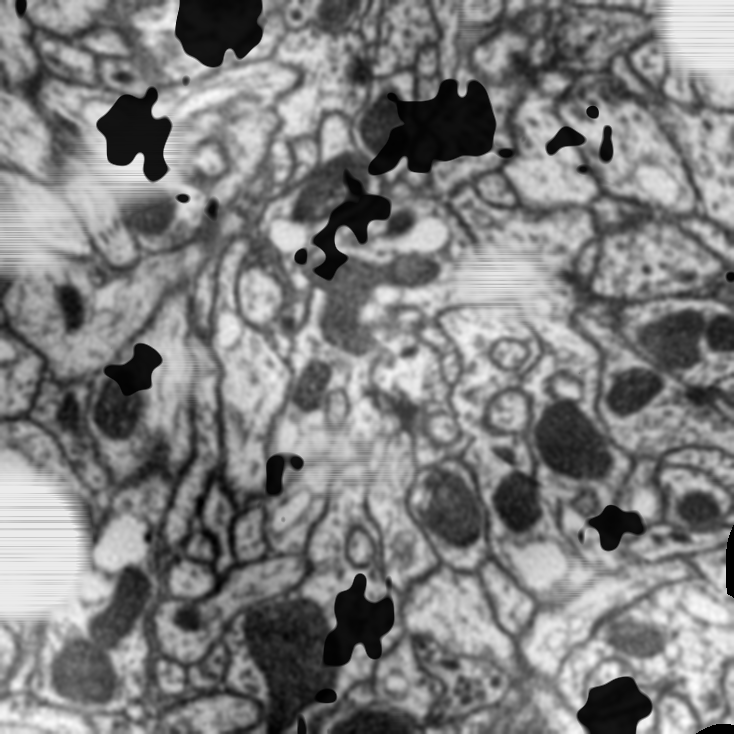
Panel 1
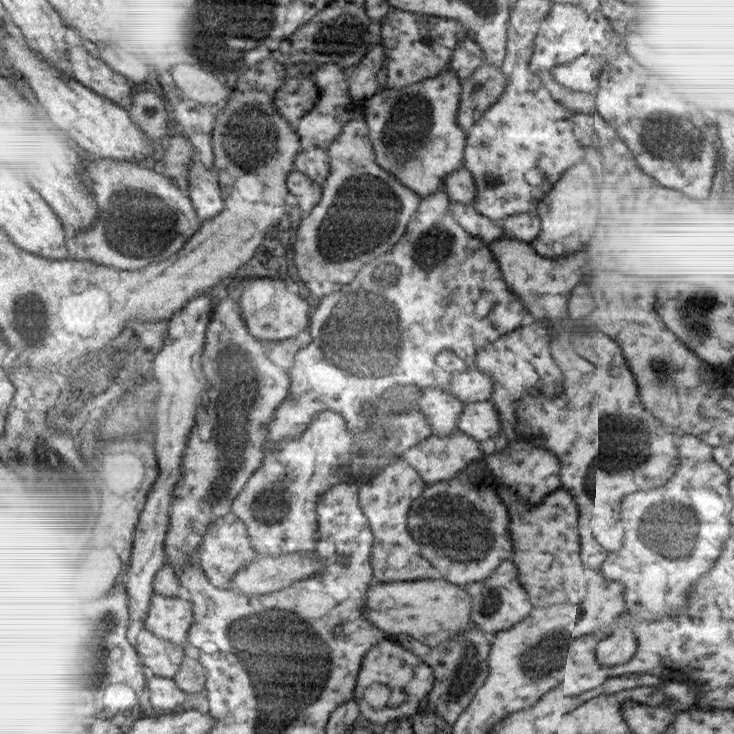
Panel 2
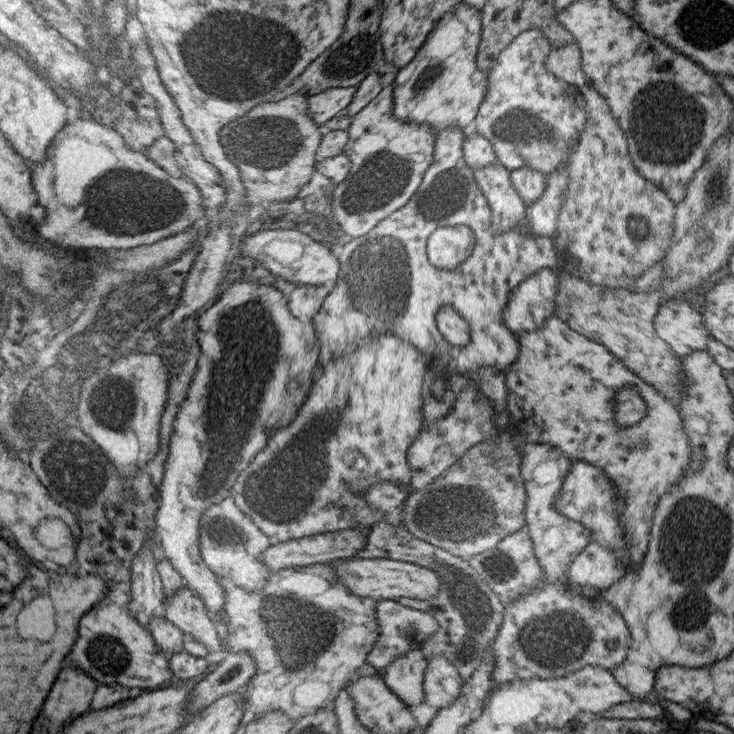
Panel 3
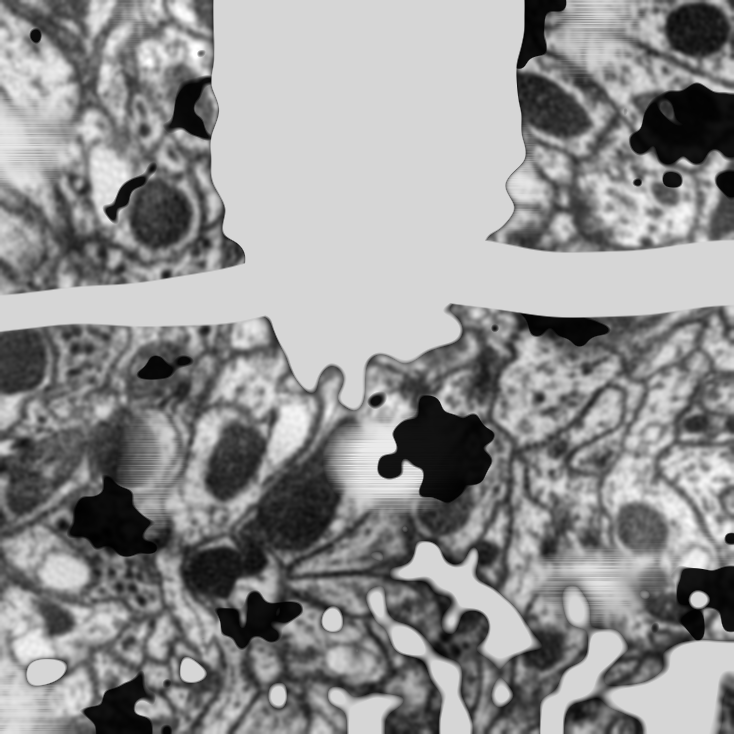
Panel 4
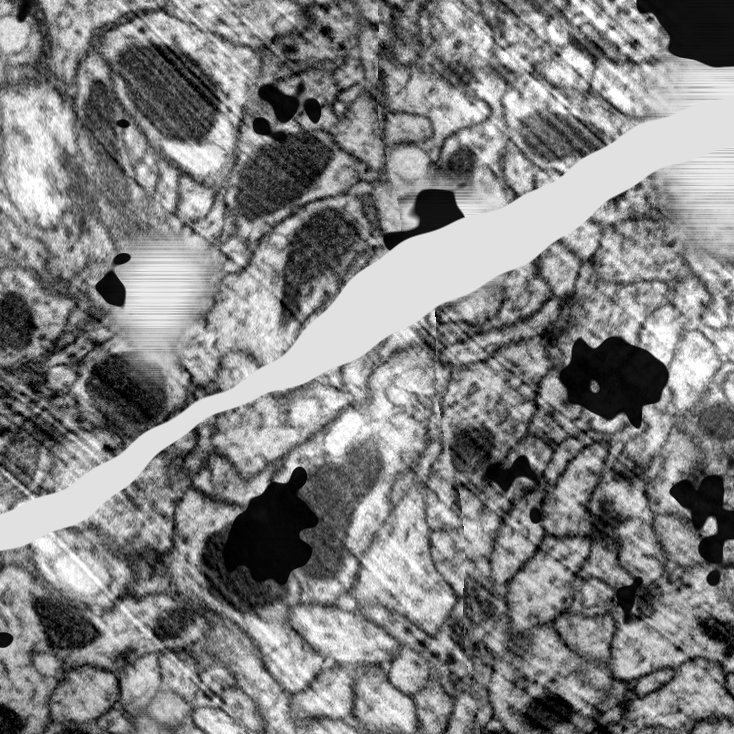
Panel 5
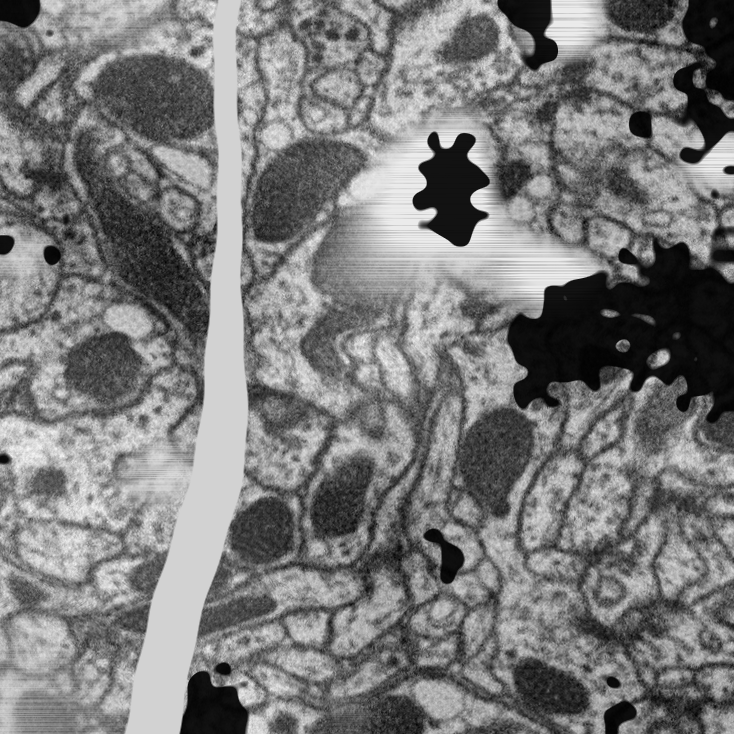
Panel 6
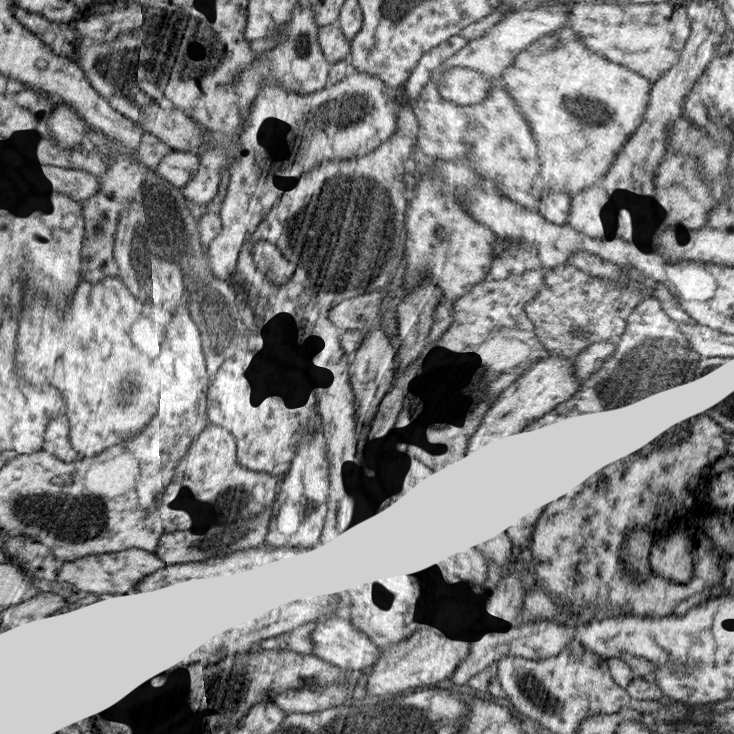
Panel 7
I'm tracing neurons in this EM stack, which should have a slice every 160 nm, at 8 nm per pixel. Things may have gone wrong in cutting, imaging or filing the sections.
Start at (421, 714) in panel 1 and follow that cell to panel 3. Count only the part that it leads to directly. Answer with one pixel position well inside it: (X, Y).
(406, 627)

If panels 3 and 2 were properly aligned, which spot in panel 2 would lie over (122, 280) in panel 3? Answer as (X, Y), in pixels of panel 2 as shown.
(135, 306)

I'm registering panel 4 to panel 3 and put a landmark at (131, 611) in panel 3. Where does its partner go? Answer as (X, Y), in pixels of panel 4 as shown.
(122, 639)

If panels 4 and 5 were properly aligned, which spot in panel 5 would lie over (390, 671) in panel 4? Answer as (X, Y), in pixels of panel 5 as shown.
(404, 728)

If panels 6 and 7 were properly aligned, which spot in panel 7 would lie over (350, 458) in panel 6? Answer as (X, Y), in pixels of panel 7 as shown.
(307, 417)

